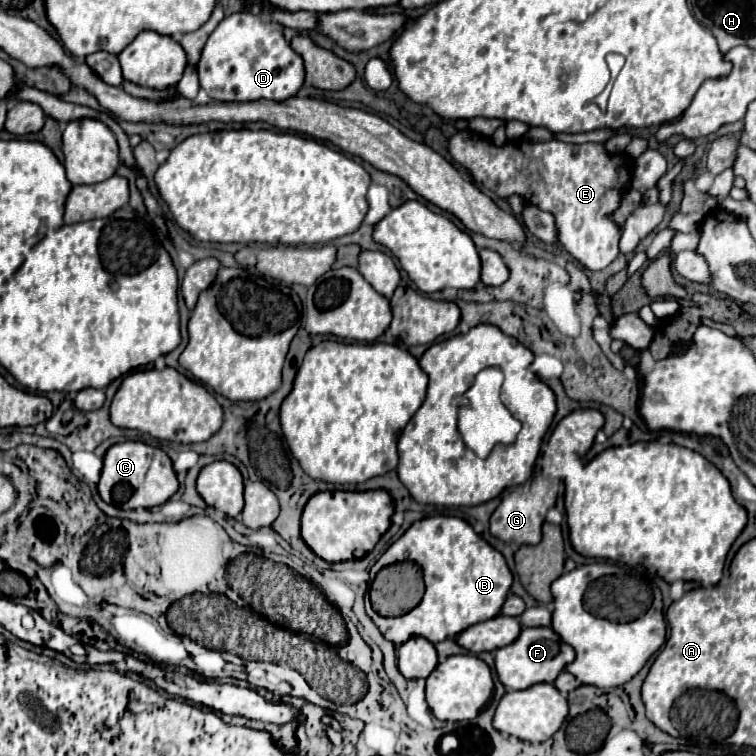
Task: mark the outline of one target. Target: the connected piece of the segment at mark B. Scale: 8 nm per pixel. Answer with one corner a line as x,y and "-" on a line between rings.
441,515
415,521
372,566
370,577
375,578
381,569
403,559
411,559
423,567
425,595
419,607
407,615
401,615
399,619
383,619
373,610
369,597
365,597
367,615
379,627
383,637
395,645
403,645
407,639
417,635
431,643
455,639
467,627
497,617
513,583
505,557
459,517

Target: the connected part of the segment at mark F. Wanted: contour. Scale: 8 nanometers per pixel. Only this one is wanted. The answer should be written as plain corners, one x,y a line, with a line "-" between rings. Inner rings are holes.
529,627
529,629
523,629
519,639
515,639
511,645
497,649
495,671
507,691
519,691
535,683
553,683
557,675
573,659
575,659
573,647
567,645
551,627

